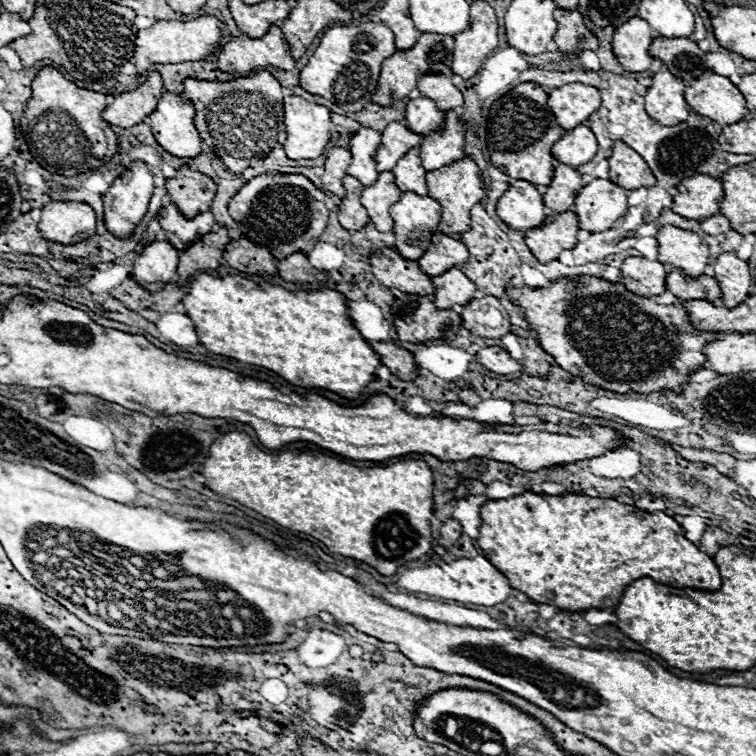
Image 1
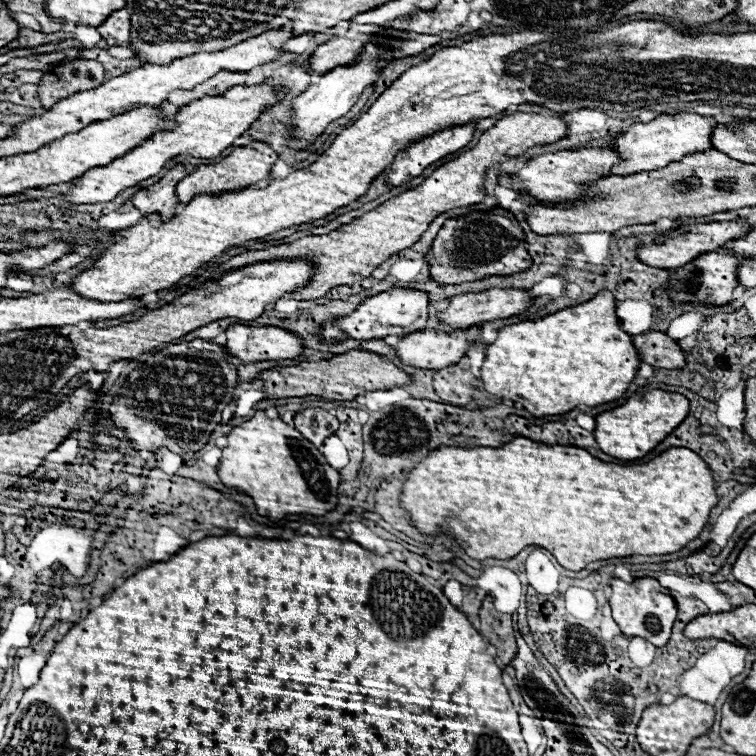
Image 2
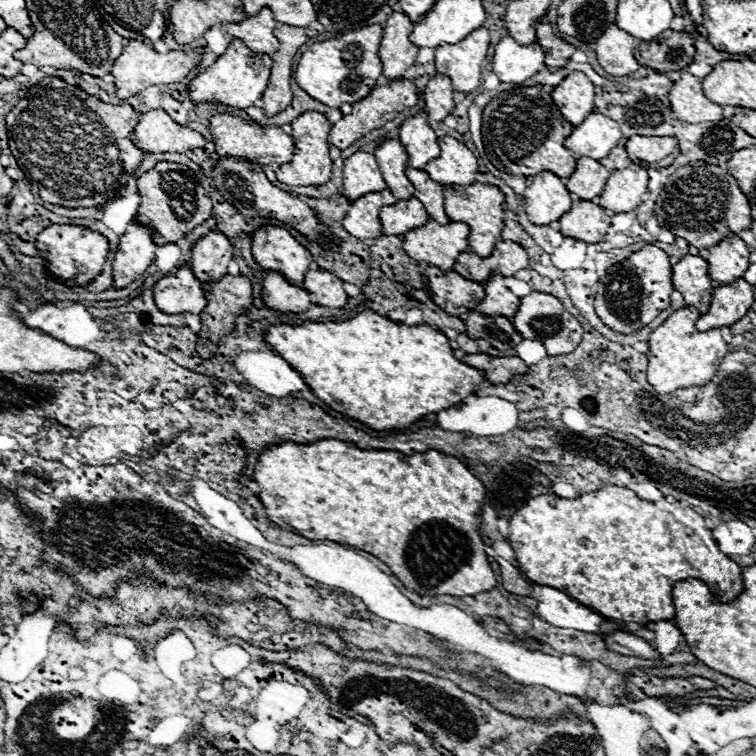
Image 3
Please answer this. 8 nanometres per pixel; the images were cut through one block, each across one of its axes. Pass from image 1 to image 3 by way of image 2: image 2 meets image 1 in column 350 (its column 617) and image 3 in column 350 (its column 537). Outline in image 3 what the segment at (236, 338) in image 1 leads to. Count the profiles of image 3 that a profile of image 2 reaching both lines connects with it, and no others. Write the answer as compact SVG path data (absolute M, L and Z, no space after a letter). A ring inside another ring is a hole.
M364 310L356 318L340 324L274 324L266 332L266 342L280 358L284 358L288 364L292 364L292 368L296 368L302 374L306 384L322 402L336 408L336 412L348 414L350 418L364 422L372 430L406 428L416 420L424 418L426 414L436 414L438 410L452 408L460 404L464 398L472 396L486 380L486 374L482 370L476 370L454 356L450 340L440 330L434 330L430 326L396 324L376 314L374 310Z

